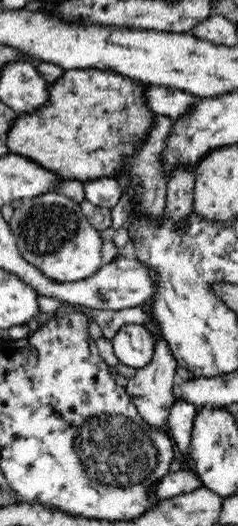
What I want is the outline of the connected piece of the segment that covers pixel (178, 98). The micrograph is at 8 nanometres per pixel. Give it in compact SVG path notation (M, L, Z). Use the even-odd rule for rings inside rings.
M146 84L146 102L158 116L169 116L176 120L186 114L190 105L194 105L199 99L199 96L185 91Z

